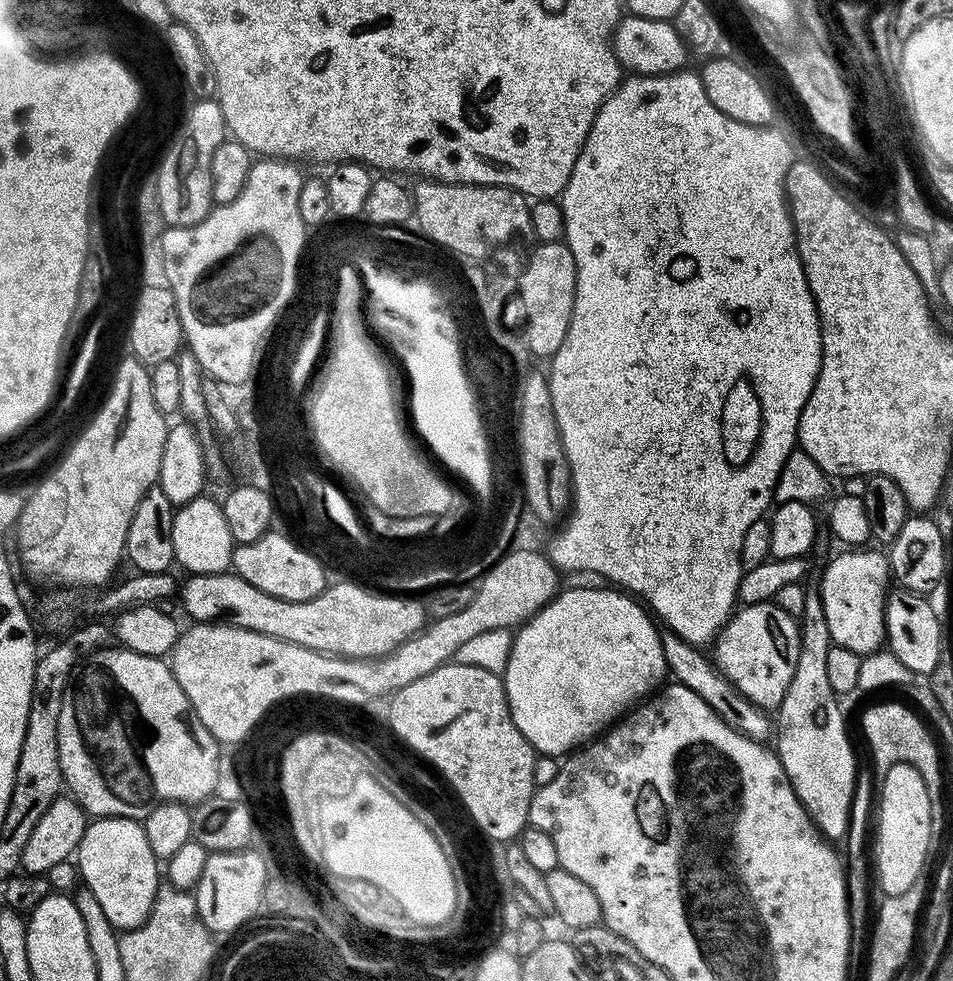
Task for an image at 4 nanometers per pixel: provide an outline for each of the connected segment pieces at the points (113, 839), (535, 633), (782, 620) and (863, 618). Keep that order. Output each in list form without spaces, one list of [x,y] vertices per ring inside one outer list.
[[[110,816],[93,819],[85,827],[74,860],[83,887],[93,892],[114,929],[131,930],[143,924],[162,886],[162,868],[151,852],[139,819]]]
[[[565,587],[538,614],[519,625],[515,633],[502,679],[514,726],[522,730],[537,753],[563,757],[595,740],[633,705],[659,689],[660,679],[666,676],[668,663],[662,654],[661,629],[649,609],[627,591],[603,587]]]
[[[775,602],[745,604],[724,625],[714,641],[715,648],[716,668],[750,703],[763,710],[779,709],[782,698],[786,698],[794,666],[798,666],[800,625],[795,615]]]
[[[840,550],[836,557],[824,568],[824,577],[818,580],[822,602],[826,610],[826,626],[830,626],[833,645],[845,647],[861,658],[881,651],[885,643],[884,635],[884,601],[890,591],[890,569],[888,557],[883,551],[864,552],[868,550]]]

